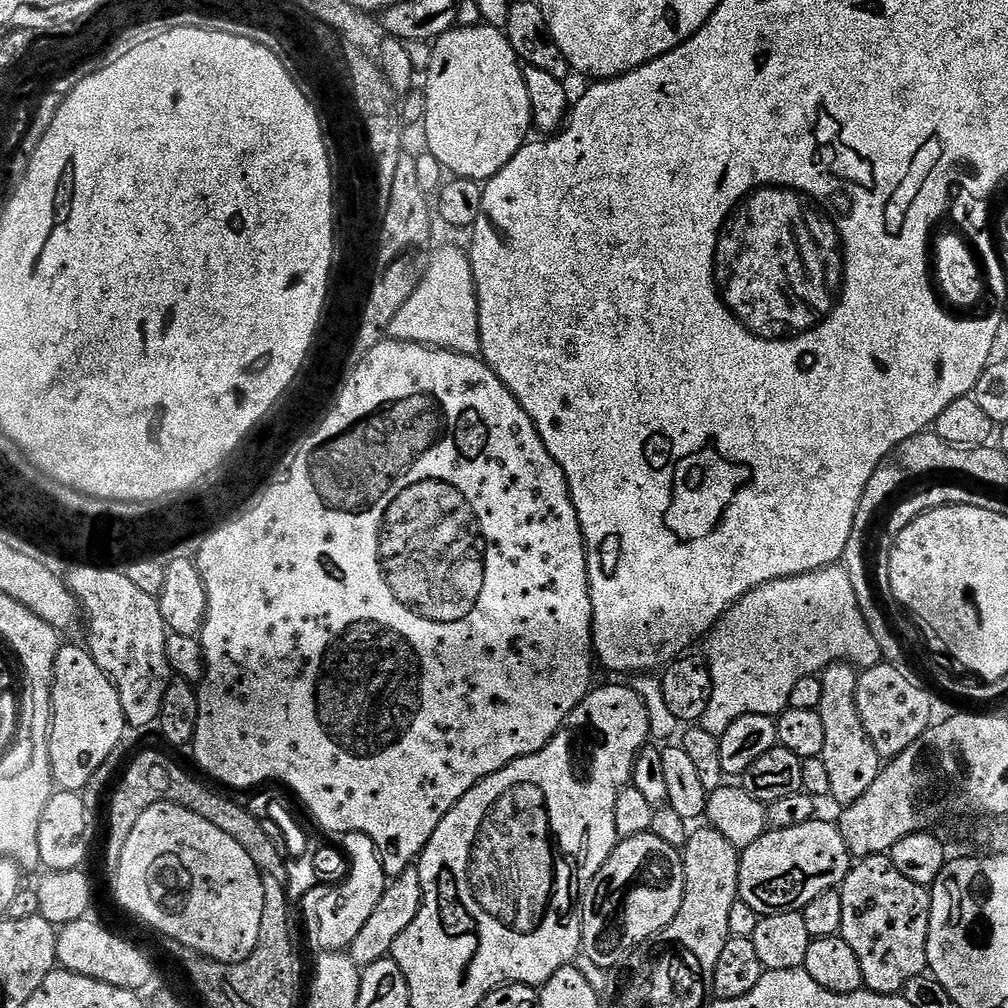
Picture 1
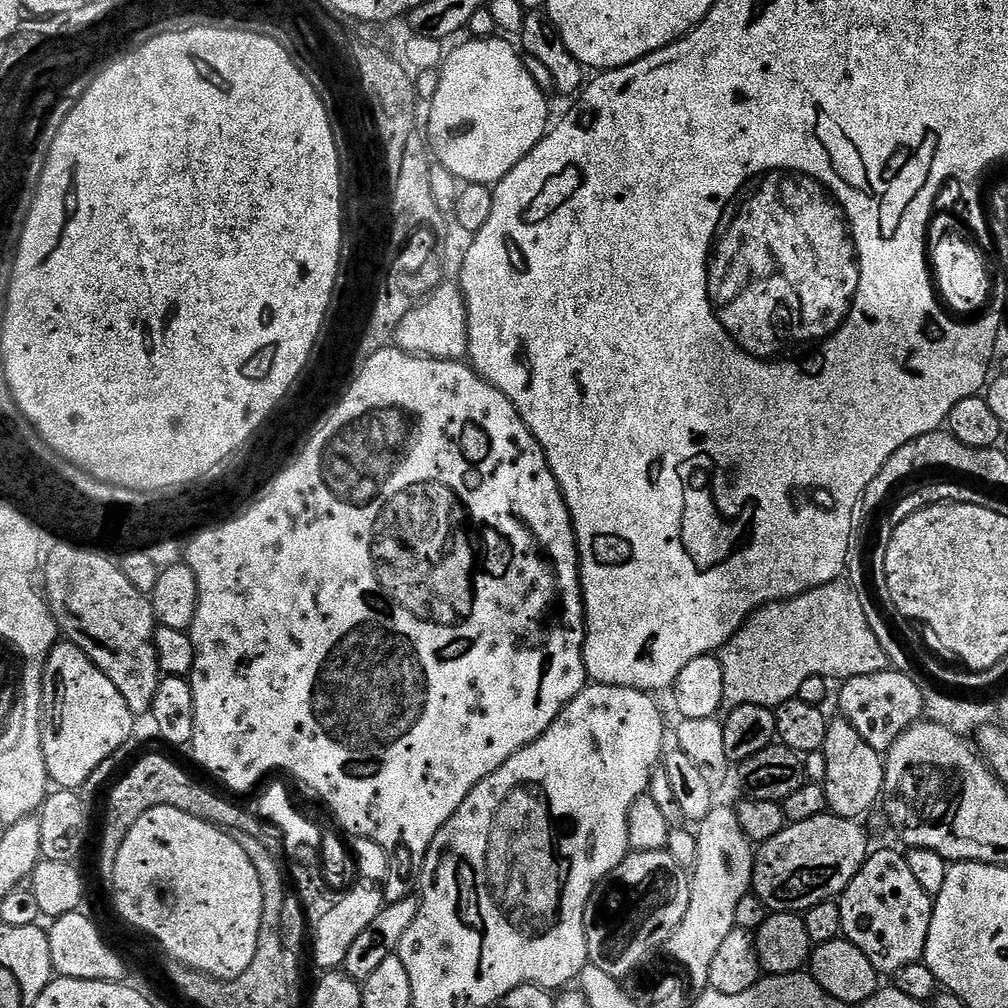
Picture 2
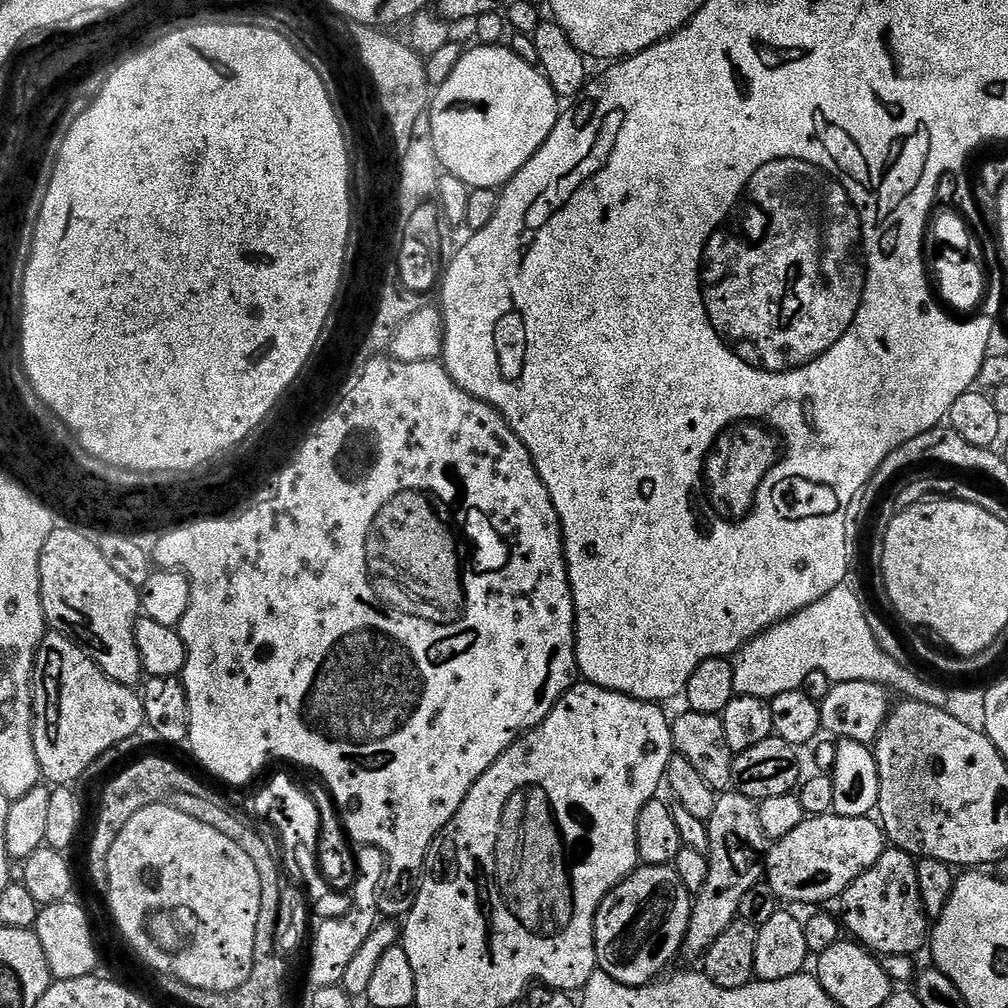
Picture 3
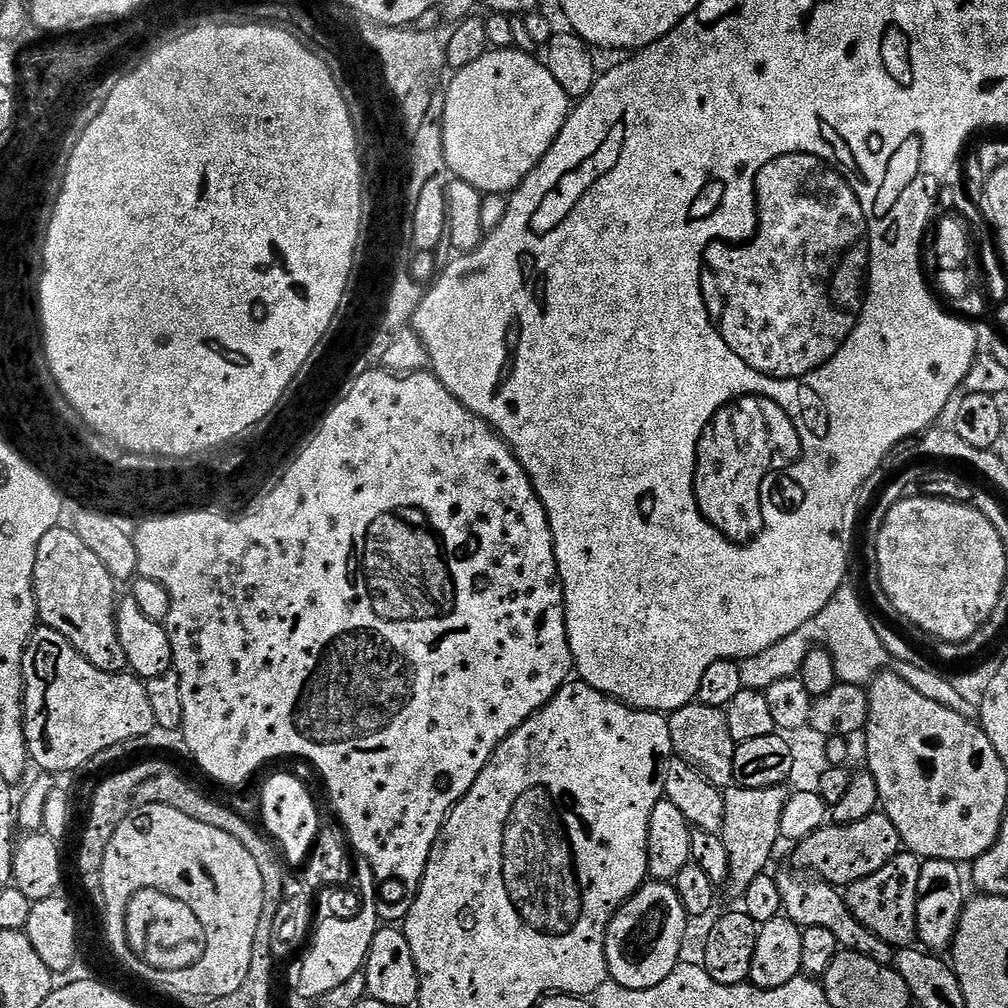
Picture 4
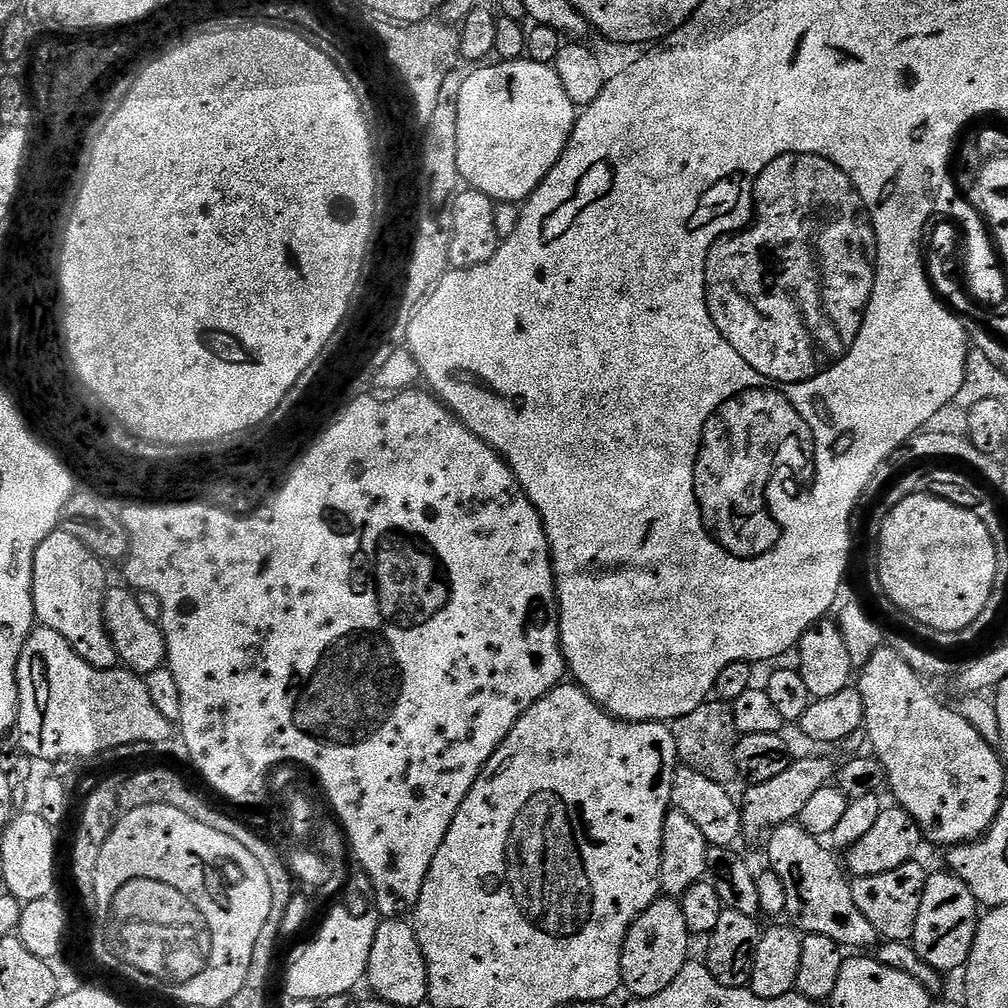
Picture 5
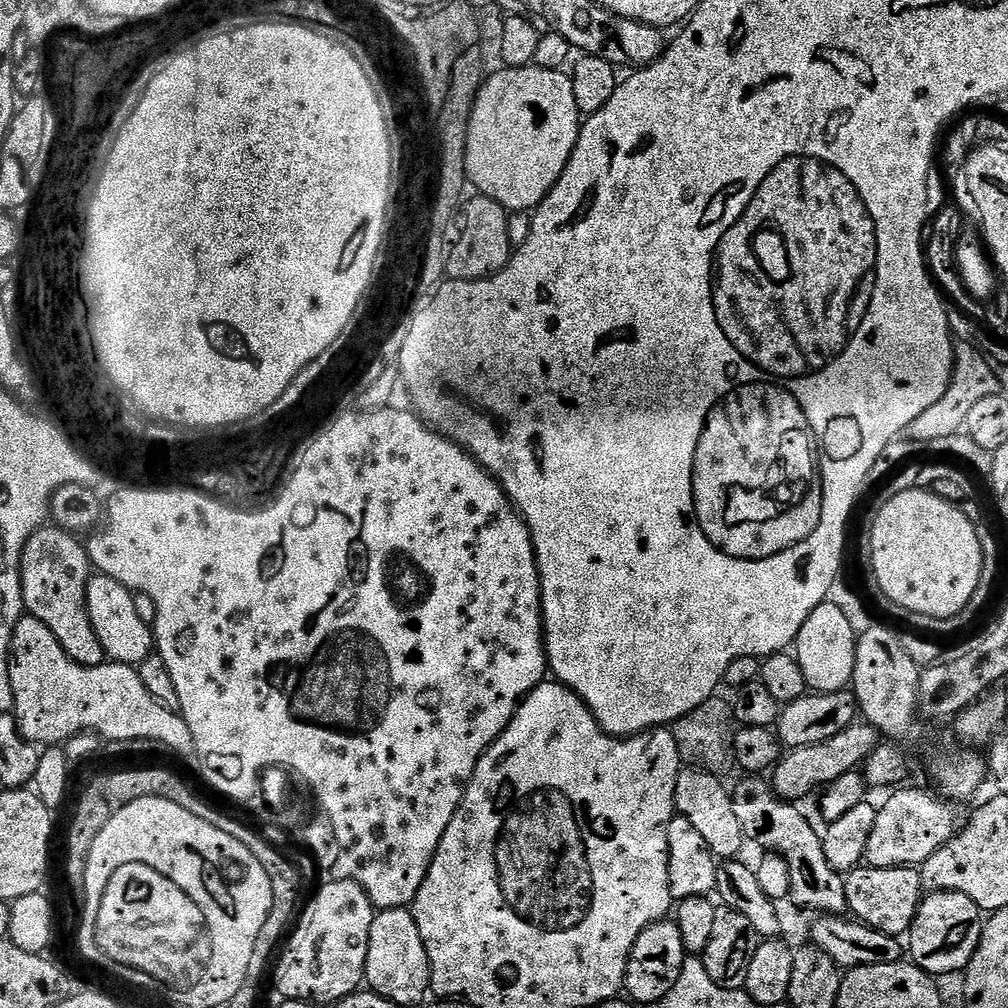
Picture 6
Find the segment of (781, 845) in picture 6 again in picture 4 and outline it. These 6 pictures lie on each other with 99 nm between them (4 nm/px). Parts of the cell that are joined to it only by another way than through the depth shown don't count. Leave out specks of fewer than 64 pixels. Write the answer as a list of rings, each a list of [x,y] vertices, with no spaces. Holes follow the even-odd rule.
[[[795,871],[779,873],[776,876],[778,886],[782,890],[784,912],[788,919],[803,929],[822,926],[822,930],[830,930],[830,934],[838,938],[840,947],[845,952],[857,952],[862,954],[862,958],[871,958],[879,964],[895,965],[897,949],[893,948],[890,942],[882,942],[882,938],[878,938],[874,930],[866,930],[866,926],[862,926],[862,922],[854,918],[845,893],[837,885],[828,884],[807,871]]]

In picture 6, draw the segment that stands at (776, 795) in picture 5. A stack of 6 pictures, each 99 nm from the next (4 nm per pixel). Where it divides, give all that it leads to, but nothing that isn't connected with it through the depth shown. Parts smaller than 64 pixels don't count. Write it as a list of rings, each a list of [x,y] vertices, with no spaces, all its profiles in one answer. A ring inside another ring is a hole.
[[[853,722],[842,730],[842,734],[834,734],[826,742],[818,742],[814,746],[793,748],[787,754],[781,755],[779,764],[770,772],[770,783],[773,792],[782,800],[800,802],[803,796],[812,791],[823,789],[833,784],[842,774],[857,771],[863,765],[864,759],[876,749],[878,733],[867,722]]]

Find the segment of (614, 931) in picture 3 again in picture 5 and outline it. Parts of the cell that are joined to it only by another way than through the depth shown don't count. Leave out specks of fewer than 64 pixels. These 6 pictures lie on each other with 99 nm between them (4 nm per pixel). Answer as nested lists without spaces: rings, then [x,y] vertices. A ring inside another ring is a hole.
[[[657,898],[630,926],[624,939],[620,979],[623,987],[628,987],[629,997],[662,994],[662,990],[666,990],[666,986],[678,978],[678,970],[689,963],[688,939],[690,933],[686,918],[682,918],[679,899]]]

